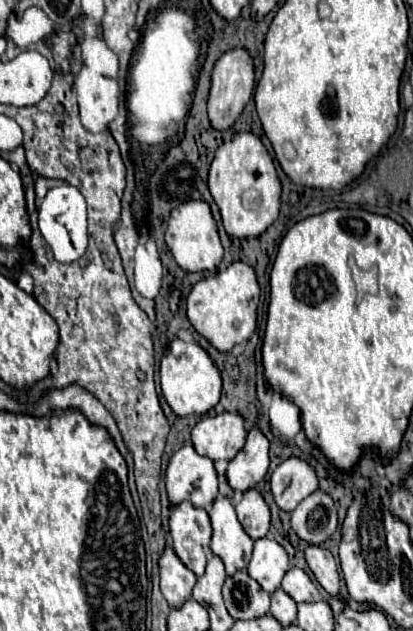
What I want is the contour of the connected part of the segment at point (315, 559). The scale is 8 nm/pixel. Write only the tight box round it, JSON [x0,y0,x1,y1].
[305,546,339,596]

